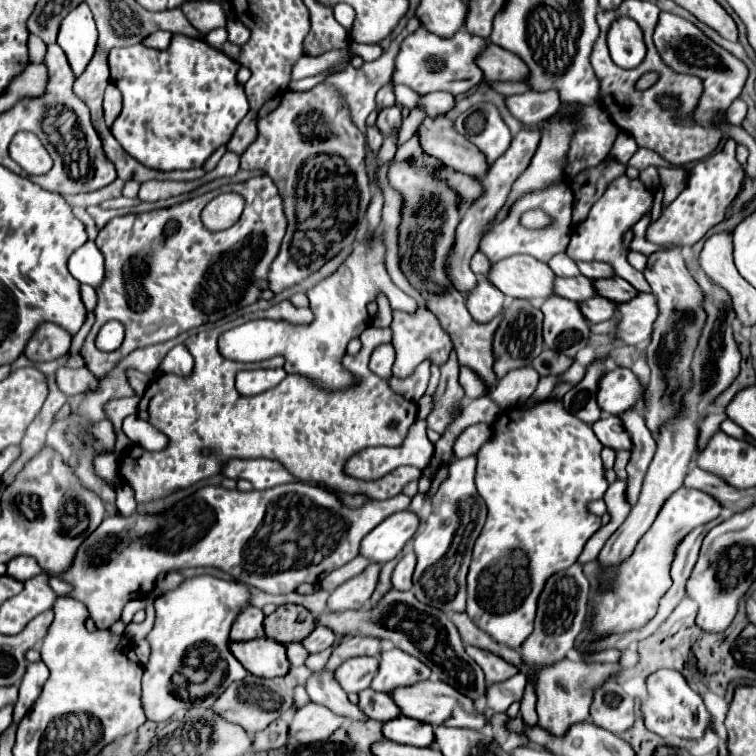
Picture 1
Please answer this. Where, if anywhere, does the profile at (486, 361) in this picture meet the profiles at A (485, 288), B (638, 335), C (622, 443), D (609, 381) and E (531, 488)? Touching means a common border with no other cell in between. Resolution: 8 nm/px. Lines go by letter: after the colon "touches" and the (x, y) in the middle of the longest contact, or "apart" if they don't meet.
A: touches (471, 314)
B: apart
C: apart
D: apart
E: apart

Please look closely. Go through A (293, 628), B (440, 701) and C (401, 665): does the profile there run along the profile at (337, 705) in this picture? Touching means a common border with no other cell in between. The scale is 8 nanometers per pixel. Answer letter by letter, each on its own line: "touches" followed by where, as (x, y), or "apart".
A: apart
B: apart
C: apart

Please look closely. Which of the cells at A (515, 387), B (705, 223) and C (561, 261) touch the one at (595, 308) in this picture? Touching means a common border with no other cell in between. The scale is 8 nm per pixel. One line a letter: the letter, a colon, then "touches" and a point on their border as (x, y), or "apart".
A: apart
B: apart
C: apart

